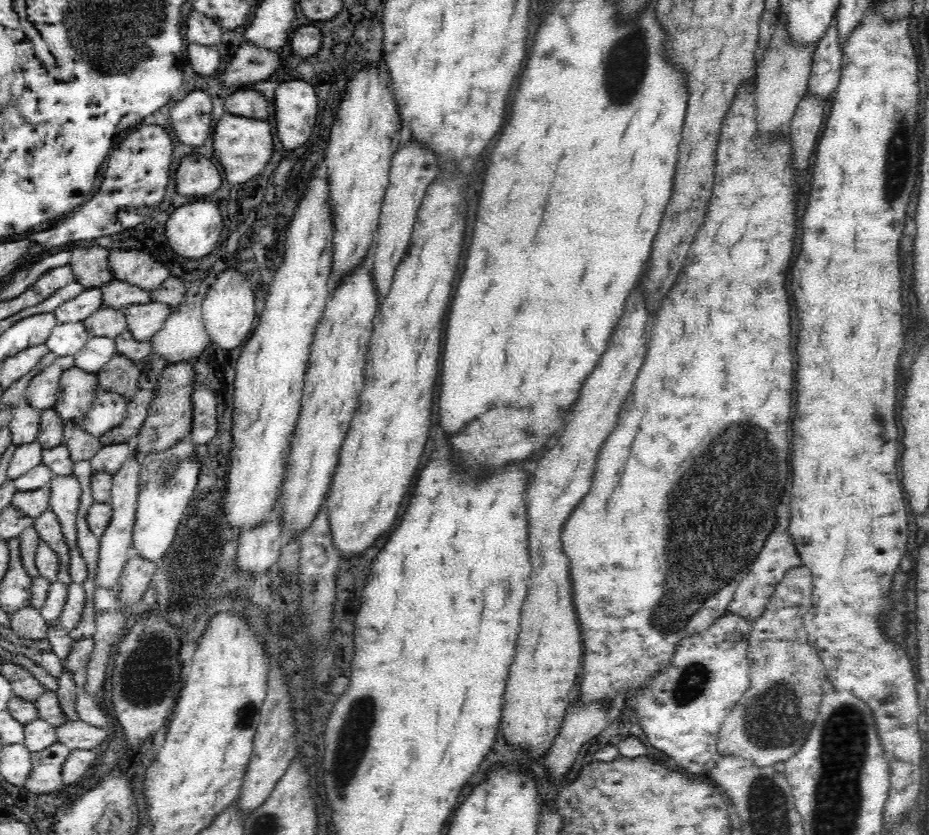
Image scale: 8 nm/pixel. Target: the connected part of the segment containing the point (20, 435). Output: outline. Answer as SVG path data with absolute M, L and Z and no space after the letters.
M25 394L22 395L10 418L12 442L24 445L36 441L41 432L41 414L42 411L34 408Z

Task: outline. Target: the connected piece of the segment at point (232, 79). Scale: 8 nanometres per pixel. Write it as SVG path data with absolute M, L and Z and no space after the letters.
M245 39L238 48L234 60L229 63L222 74L228 84L254 84L270 78L282 66L281 50L260 48L252 41Z

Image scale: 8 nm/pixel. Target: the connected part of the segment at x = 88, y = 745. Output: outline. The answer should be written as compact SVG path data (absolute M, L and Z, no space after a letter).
M82 719L69 720L68 724L58 727L57 741L72 750L92 750L104 744L111 736L107 727L92 725Z

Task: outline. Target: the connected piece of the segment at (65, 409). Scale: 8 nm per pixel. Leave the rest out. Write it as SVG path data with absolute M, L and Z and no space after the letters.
M76 366L69 368L62 374L54 409L65 421L80 423L88 414L98 389L97 373L91 373Z

